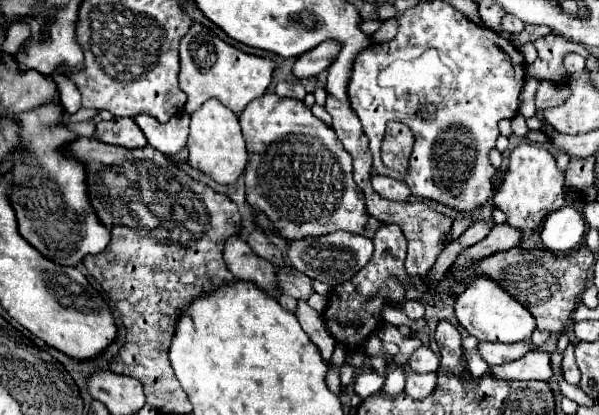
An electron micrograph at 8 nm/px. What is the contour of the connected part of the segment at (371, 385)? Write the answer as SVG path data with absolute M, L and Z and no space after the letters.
M365 369L365 371L361 371L361 373L355 377L353 387L355 387L355 393L357 393L361 399L367 399L367 397L371 397L373 393L377 393L377 391L383 387L383 383L385 383L385 375L377 375L375 371Z

